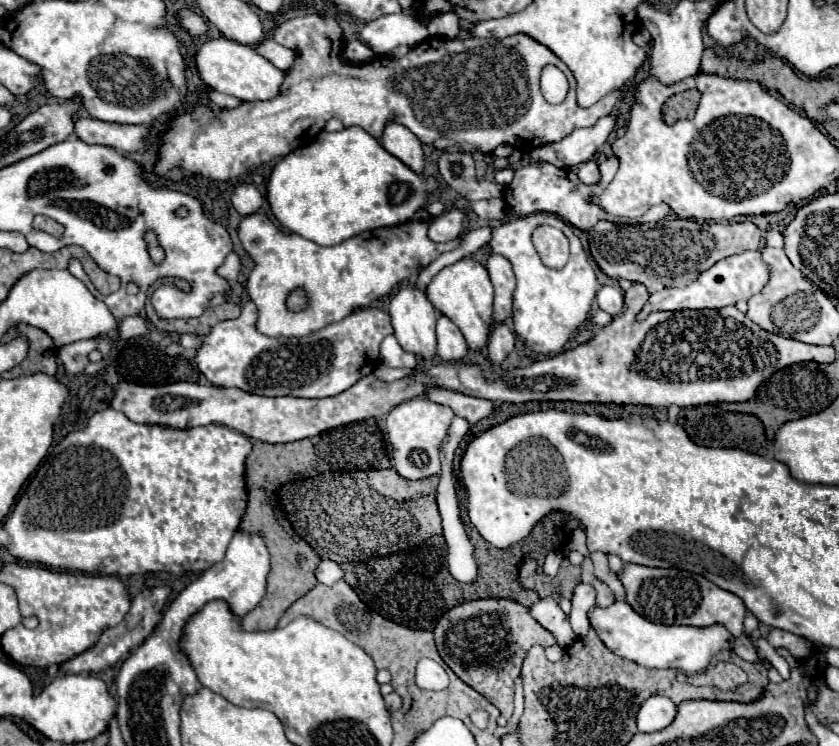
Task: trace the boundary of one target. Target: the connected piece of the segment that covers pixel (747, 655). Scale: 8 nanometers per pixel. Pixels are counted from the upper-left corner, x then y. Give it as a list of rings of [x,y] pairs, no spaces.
[[[744,634],[736,638],[736,644],[734,644],[734,648],[732,648],[732,650],[734,650],[734,654],[736,654],[736,656],[740,656],[740,658],[742,658],[742,660],[746,660],[746,662],[760,662],[760,664],[762,664],[762,666],[766,666],[768,670],[772,668],[766,660],[762,660],[762,658],[756,654],[756,650],[754,650],[754,646],[752,646],[750,638],[748,638],[748,636],[744,636]]]

